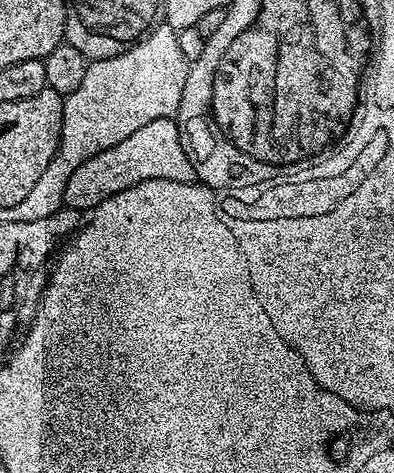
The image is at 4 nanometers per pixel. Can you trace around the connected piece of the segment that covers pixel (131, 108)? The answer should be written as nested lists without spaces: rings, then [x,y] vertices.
[[[166,24],[149,30],[140,41],[118,56],[89,61],[82,84],[78,84],[78,88],[74,88],[74,92],[64,99],[62,134],[68,134],[68,175],[73,175],[78,164],[90,160],[90,156],[106,148],[114,148],[118,140],[126,140],[126,136],[138,132],[138,128],[150,124],[150,120],[175,116],[182,104],[182,88],[186,88],[189,65],[182,56],[182,48],[178,48],[177,31],[171,30]]]

